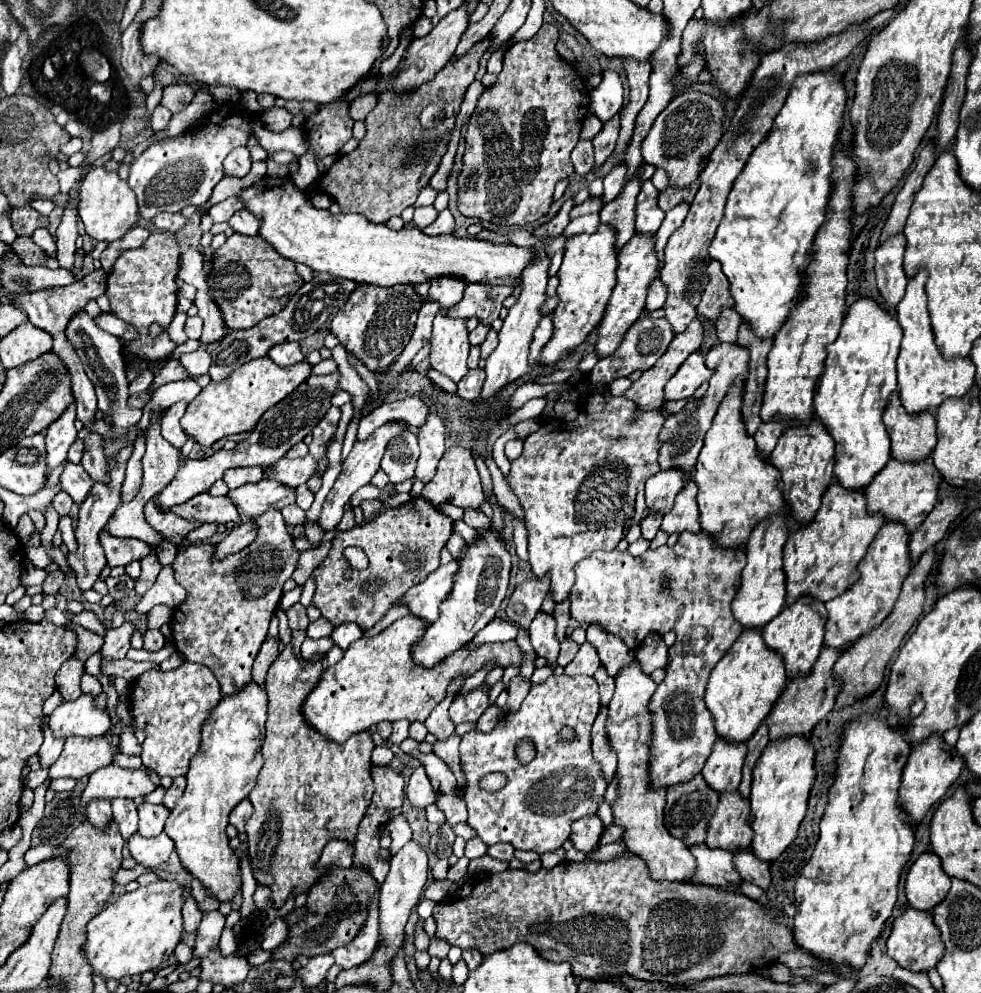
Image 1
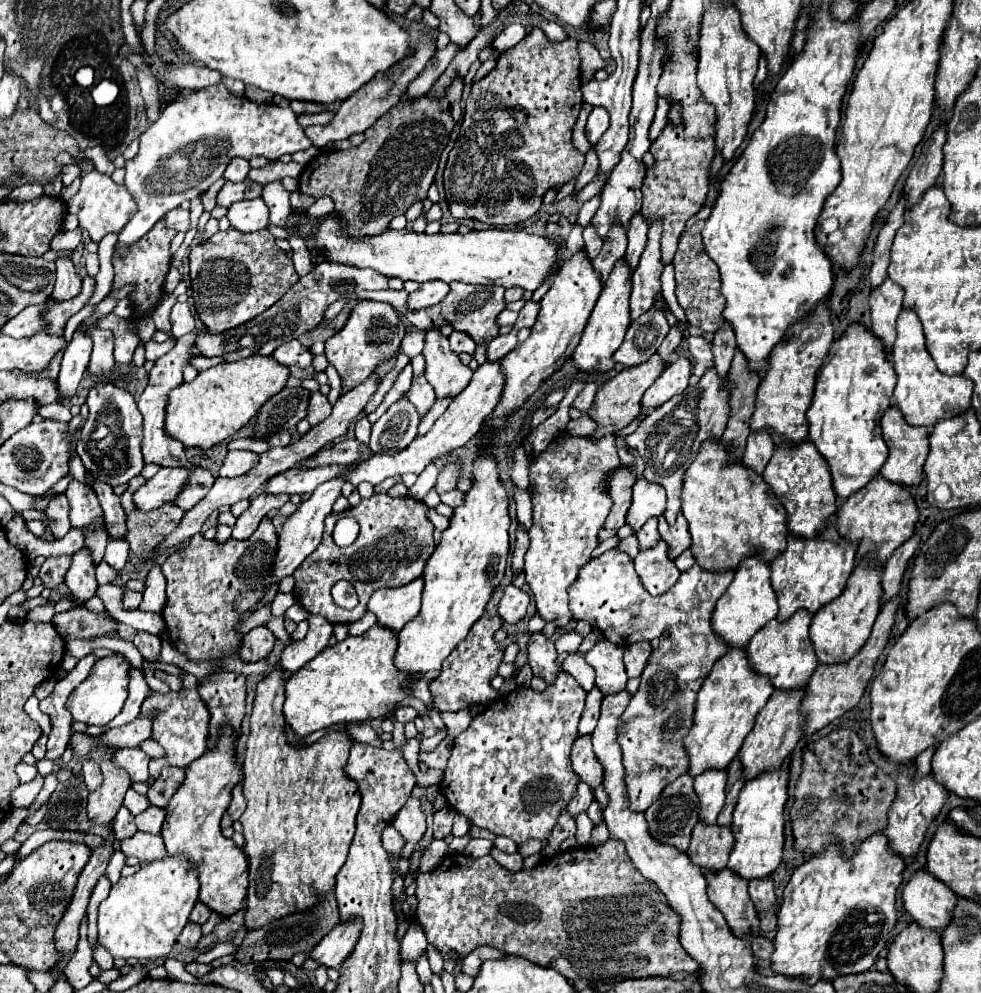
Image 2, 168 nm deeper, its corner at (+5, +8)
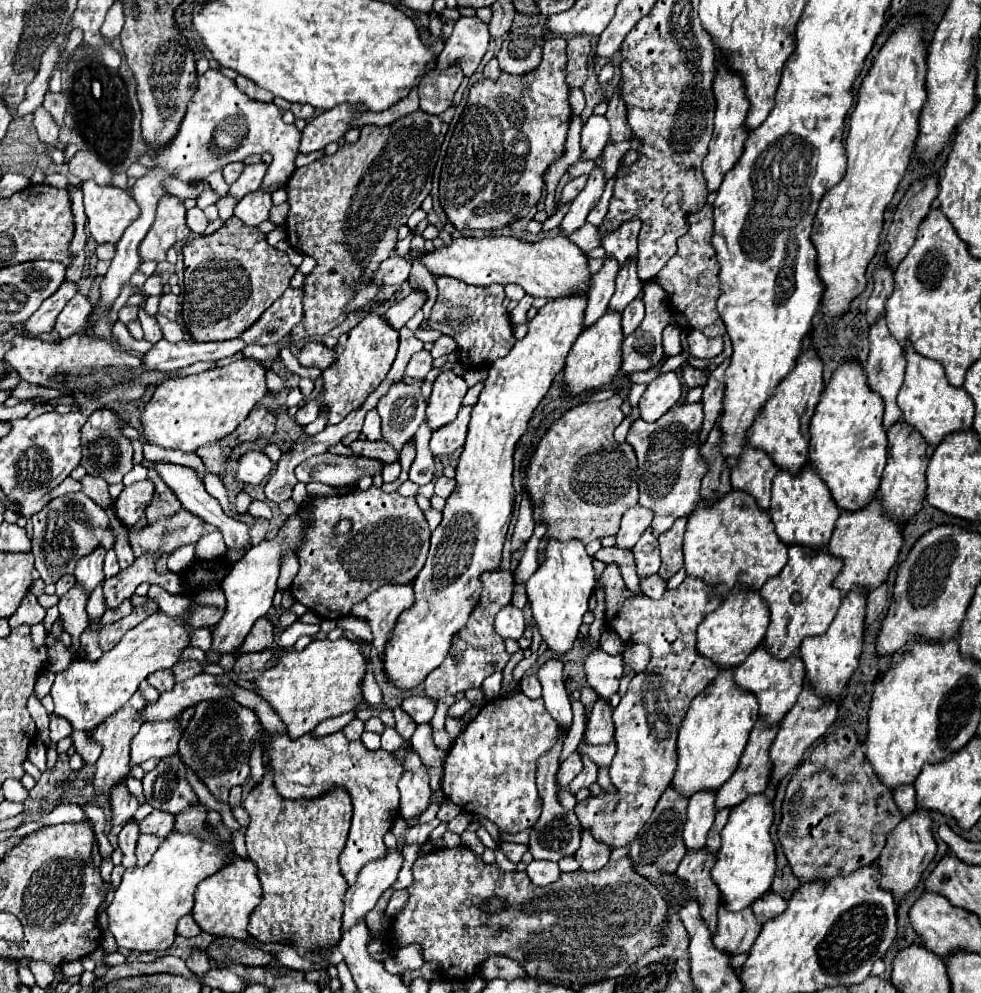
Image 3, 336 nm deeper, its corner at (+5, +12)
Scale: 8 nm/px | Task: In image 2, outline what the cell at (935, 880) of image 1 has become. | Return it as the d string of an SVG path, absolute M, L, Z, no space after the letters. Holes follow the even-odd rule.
M923 869L905 885L903 903L919 927L941 933L951 923L957 895Z

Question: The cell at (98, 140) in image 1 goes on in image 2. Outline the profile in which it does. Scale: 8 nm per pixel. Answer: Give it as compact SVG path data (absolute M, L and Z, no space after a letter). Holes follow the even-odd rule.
M59 259L57 261L57 281L55 281L51 299L61 303L61 301L77 297L79 293L81 293L81 277L75 273L71 259Z

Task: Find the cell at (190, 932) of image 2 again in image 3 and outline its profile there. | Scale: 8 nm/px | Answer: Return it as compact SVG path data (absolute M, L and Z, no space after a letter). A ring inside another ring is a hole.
M195 947L195 949L191 951L191 957L187 959L187 967L189 967L193 973L197 973L197 975L203 975L205 971L209 971L209 959L207 959L205 951L199 949L199 947Z

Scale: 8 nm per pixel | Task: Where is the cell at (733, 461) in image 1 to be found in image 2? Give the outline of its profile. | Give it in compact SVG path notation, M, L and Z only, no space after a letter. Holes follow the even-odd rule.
M709 439L697 459L685 471L683 515L689 521L691 553L705 571L737 571L745 557L761 557L771 563L787 547L787 523L783 505L771 495L765 479L743 467L741 461L727 463L727 447ZM723 551L727 557L715 557Z

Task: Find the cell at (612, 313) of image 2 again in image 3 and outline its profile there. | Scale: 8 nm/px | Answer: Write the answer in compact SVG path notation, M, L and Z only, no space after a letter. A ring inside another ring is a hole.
M605 311L605 315L599 317L599 323L595 323L595 327L587 327L577 337L577 343L573 343L573 349L567 355L567 363L565 363L565 371L563 371L567 393L581 395L581 393L607 385L621 367L621 341L623 341L621 313Z

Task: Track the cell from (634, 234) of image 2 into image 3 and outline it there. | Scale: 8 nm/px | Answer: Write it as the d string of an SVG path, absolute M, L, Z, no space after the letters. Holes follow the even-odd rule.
M627 259L627 263L623 263L617 275L617 287L609 301L609 309L623 311L639 295L639 287L641 287L641 279L637 277L637 261Z

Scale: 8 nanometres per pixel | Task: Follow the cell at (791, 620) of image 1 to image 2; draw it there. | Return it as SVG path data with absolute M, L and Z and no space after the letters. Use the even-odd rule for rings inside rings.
M799 609L785 623L779 623L777 619L773 619L763 629L759 629L745 649L751 671L755 671L757 675L769 677L775 689L803 689L817 667L817 659L807 635L811 617L813 615L809 611Z

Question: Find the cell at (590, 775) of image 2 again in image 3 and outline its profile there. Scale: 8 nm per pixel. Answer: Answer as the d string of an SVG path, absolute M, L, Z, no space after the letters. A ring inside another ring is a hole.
M575 751L575 753L571 753L569 755L569 759L561 765L561 769L559 769L559 773L557 773L557 779L559 779L559 785L563 785L563 787L567 787L577 775L579 775L579 771L583 769L583 763L581 763L581 755Z

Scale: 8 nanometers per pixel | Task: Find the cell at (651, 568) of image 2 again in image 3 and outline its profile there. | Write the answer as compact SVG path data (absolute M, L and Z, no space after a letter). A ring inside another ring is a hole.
M649 575L647 579L641 579L641 591L651 597L651 599L659 599L667 589L667 581L659 579L659 575Z

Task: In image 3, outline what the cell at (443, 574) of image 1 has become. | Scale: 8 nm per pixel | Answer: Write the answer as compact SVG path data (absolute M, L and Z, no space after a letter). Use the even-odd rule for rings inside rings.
M413 583L407 585L383 585L379 591L371 593L365 601L357 603L351 609L351 615L363 617L369 621L373 631L373 647L383 661L385 655L385 643L391 633L391 629L397 623L397 617L403 613L403 609L411 607L415 601L413 595Z

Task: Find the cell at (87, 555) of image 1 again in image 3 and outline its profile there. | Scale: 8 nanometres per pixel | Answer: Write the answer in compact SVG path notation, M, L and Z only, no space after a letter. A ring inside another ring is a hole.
M75 587L69 589L57 603L59 607L59 615L63 619L63 627L67 633L71 633L73 637L73 649L77 649L79 645L79 635L85 631L87 627L87 611L85 611L85 605L87 605L87 591L83 591L81 587Z

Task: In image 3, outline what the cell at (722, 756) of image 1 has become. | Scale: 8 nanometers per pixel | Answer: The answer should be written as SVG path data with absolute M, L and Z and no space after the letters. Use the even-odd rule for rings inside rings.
M699 791L691 795L687 821L683 827L683 839L687 849L699 849L705 845L713 819L715 819L715 791Z

